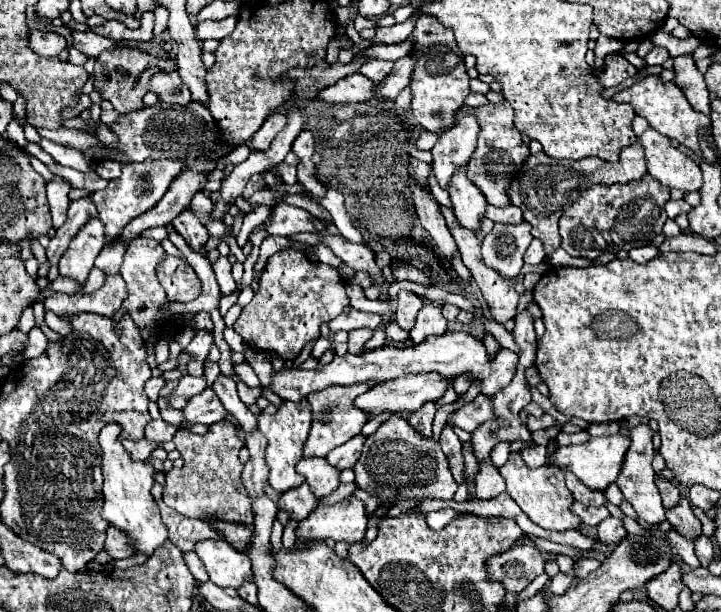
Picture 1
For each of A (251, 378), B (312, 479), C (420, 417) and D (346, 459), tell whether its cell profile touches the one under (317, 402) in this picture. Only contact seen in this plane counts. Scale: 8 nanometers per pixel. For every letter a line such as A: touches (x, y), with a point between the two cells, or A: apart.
A: apart
B: touches (315, 456)
C: apart
D: touches (343, 443)

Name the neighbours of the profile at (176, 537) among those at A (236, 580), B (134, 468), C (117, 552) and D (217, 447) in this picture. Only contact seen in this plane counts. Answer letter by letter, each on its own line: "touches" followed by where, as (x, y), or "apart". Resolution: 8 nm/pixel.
A: touches (204, 540)
B: touches (162, 520)
C: apart
D: touches (180, 513)

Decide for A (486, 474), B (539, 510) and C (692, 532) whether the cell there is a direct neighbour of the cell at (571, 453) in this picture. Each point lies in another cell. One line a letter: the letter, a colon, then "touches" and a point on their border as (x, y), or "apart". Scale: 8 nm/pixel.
A: apart
B: touches (557, 467)
C: apart

